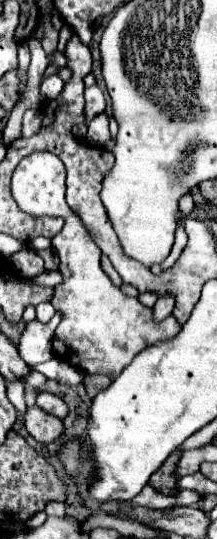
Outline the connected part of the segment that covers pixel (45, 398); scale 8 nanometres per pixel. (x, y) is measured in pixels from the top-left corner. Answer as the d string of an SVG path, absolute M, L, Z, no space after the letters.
M40 391L40 393L38 393L36 405L38 405L38 407L42 407L44 411L48 411L48 413L52 413L52 415L60 417L60 419L68 415L68 405L66 405L60 397L50 395L50 393L46 393L46 391Z

